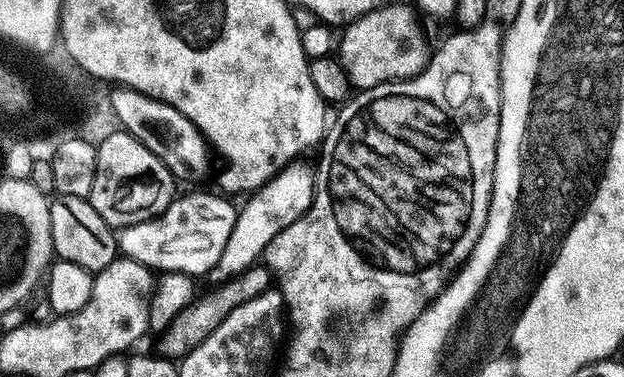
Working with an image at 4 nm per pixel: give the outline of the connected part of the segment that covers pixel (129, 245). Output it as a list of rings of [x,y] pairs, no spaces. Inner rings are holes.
[[[182,194],[173,197],[171,204],[157,218],[123,227],[118,234],[119,253],[125,258],[134,259],[135,262],[148,267],[153,272],[174,270],[199,276],[207,270],[215,271],[220,265],[222,248],[226,248],[226,240],[232,231],[234,210],[228,207],[226,199],[219,198],[216,194]]]

